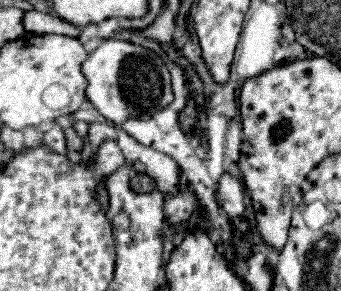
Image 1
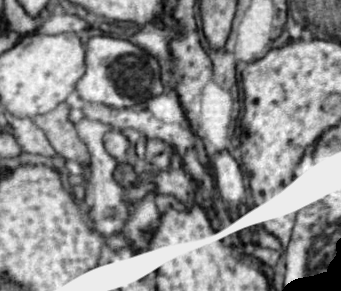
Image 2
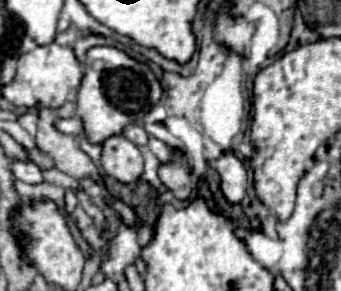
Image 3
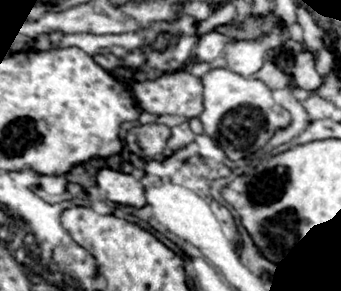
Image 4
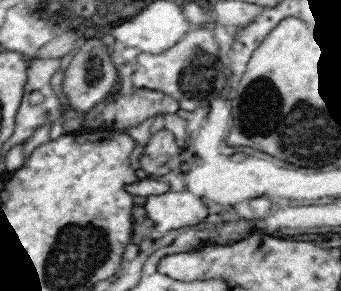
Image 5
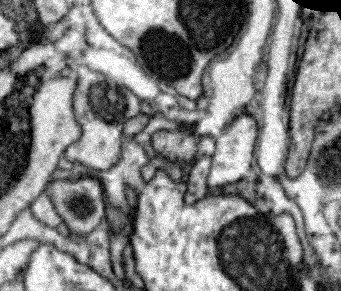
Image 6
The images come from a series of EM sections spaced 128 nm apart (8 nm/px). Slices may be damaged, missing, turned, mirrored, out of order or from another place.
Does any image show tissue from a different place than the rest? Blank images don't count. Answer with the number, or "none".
none

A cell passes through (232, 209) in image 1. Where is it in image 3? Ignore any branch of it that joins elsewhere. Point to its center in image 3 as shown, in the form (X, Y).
(234, 179)

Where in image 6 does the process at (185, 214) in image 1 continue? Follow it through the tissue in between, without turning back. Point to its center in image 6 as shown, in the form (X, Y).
(180, 145)

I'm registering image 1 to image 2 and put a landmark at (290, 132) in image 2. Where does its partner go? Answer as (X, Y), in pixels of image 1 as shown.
(295, 147)

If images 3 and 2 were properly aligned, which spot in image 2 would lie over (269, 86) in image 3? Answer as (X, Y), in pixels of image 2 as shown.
(265, 75)

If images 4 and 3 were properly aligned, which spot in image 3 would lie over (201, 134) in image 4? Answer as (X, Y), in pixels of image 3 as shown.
(145, 125)

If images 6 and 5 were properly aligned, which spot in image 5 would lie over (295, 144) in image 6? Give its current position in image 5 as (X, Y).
(209, 264)

